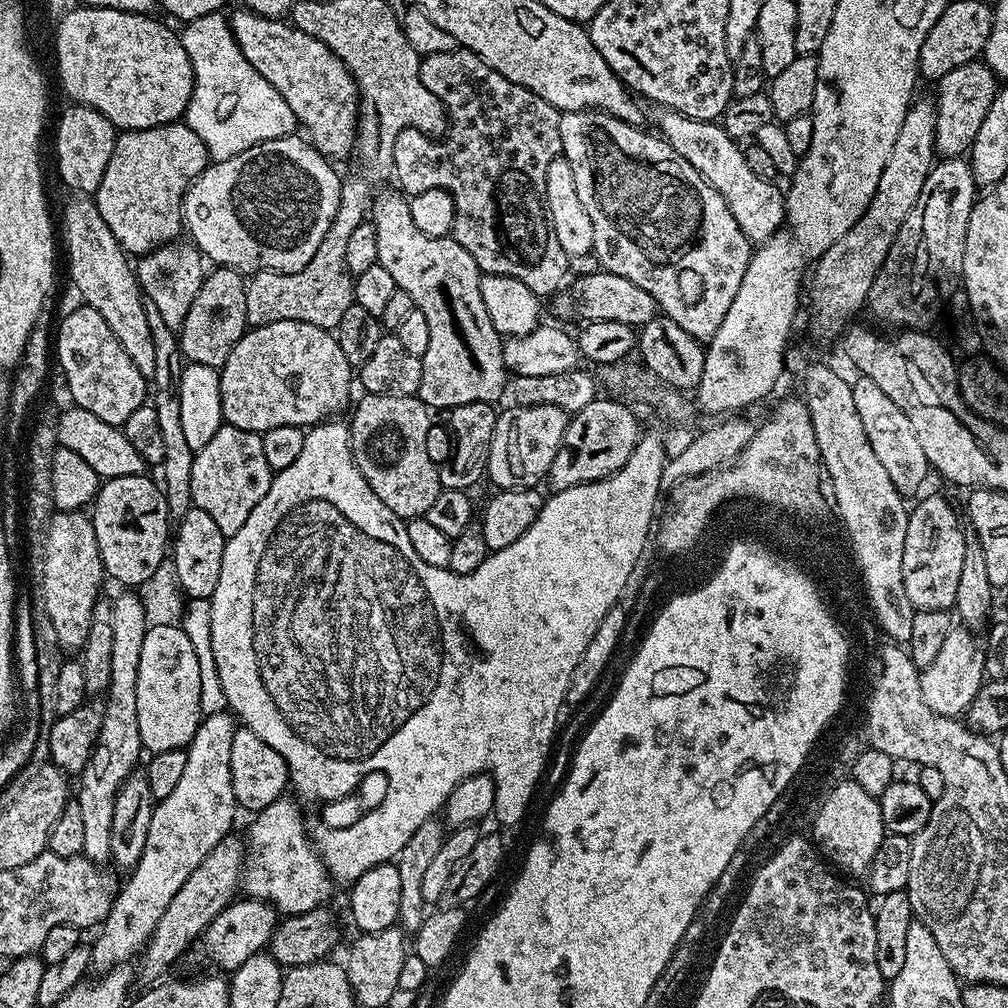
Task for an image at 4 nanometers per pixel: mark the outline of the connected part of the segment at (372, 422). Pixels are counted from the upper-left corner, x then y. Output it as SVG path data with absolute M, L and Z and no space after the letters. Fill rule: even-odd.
M416 396L361 397L352 412L352 421L346 424L352 461L360 470L359 476L370 486L373 496L386 502L391 515L423 517L442 491L440 469L428 453L429 409Z

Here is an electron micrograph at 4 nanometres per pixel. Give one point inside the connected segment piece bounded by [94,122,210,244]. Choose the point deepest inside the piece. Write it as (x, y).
(158, 165)

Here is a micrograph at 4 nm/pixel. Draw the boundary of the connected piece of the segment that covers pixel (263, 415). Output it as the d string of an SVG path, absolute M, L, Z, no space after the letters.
M278 321L270 322L269 325L262 325L260 328L248 328L243 336L223 357L224 368L219 369L220 373L220 405L223 408L222 418L227 424L234 425L236 429L247 432L259 432L261 434L274 430L278 426L294 426L304 428L305 426L316 426L327 421L327 416L332 416L348 400L348 395L354 388L354 367L347 361L346 354L342 352L337 337L331 331L320 329L318 326L308 325L306 322Z

